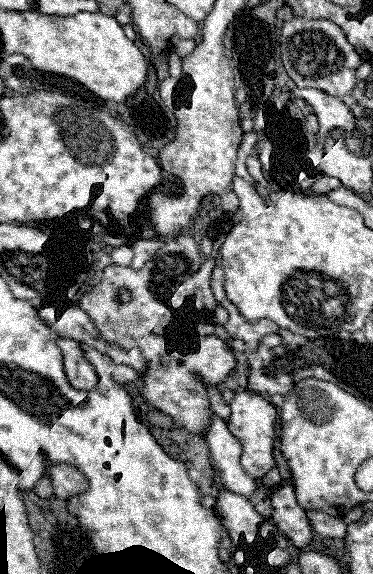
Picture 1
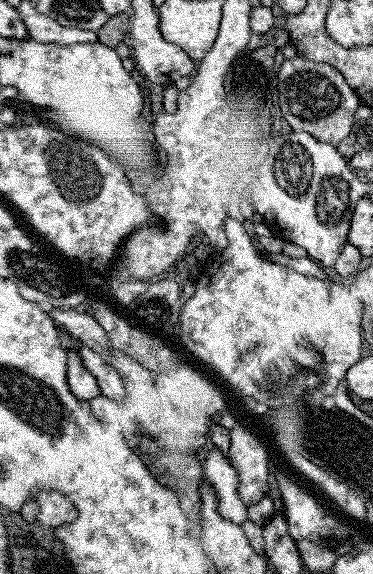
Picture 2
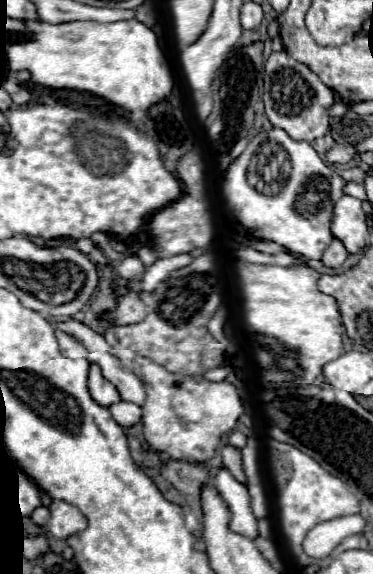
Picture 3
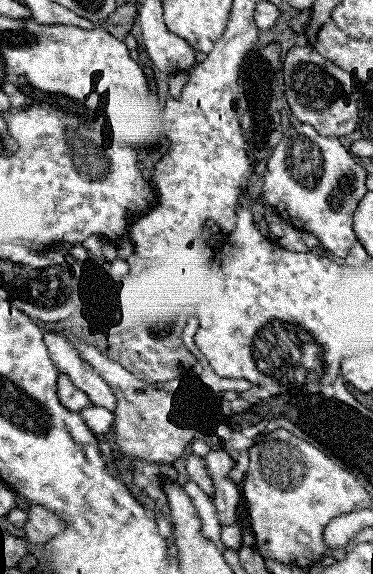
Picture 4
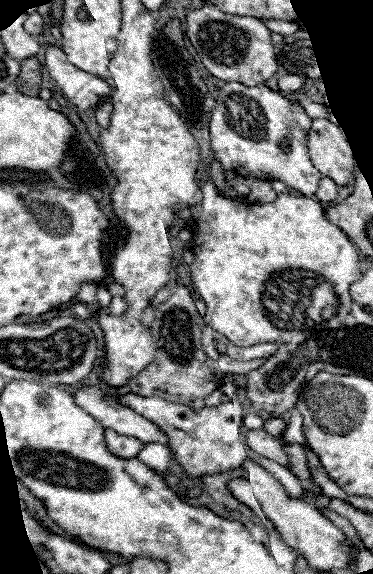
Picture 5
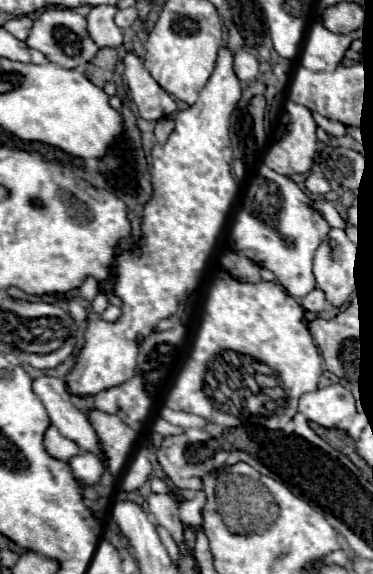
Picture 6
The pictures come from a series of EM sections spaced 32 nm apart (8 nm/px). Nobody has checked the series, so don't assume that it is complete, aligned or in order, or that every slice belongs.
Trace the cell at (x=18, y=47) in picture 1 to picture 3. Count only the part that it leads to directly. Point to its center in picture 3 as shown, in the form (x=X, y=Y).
(x=119, y=58)

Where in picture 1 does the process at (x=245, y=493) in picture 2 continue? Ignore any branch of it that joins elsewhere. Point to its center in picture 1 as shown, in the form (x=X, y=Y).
(x=253, y=419)

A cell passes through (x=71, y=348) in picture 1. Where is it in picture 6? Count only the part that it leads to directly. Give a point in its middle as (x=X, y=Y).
(x=63, y=448)

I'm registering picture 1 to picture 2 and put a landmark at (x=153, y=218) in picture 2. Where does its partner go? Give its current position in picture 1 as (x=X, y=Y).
(x=162, y=179)

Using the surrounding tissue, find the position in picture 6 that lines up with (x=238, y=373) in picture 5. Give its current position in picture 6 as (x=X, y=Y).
(x=161, y=432)

